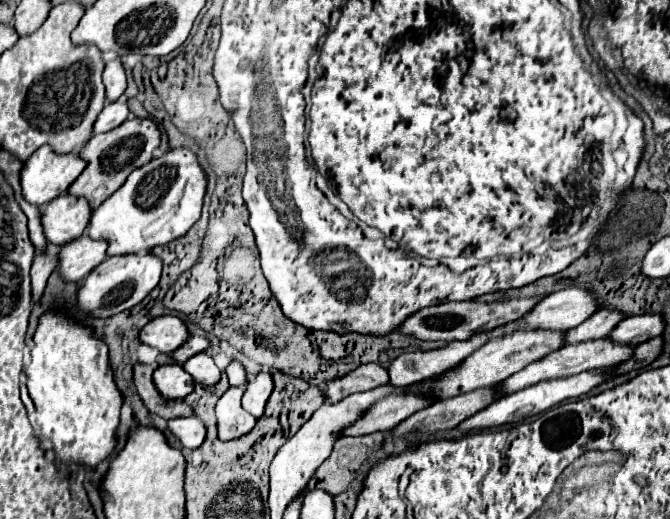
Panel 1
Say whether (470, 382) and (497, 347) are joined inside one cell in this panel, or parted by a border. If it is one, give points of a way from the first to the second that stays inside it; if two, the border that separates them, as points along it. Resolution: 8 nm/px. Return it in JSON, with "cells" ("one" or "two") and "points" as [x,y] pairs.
{"cells":"one","points":[[483,353]]}

